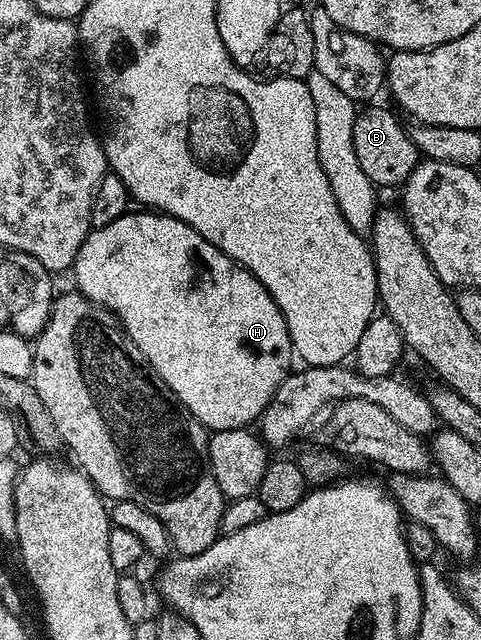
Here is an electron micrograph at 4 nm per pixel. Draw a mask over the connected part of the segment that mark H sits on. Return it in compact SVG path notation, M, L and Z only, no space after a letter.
M140 209L137 215L129 213L118 217L118 221L110 221L110 225L89 231L86 241L78 249L76 262L70 268L70 275L76 278L75 290L85 295L90 302L105 307L116 316L124 334L131 337L134 345L138 345L142 357L146 357L146 361L156 370L158 377L166 381L166 385L175 393L177 401L209 432L247 428L255 424L260 414L268 408L268 402L272 400L284 378L290 373L290 366L288 367L284 359L293 358L292 338L274 297L270 297L270 293L264 288L262 281L258 281L258 277L254 277L243 267L235 266L230 257L226 257L217 247L210 245L210 241L203 239L193 227L174 217Z

